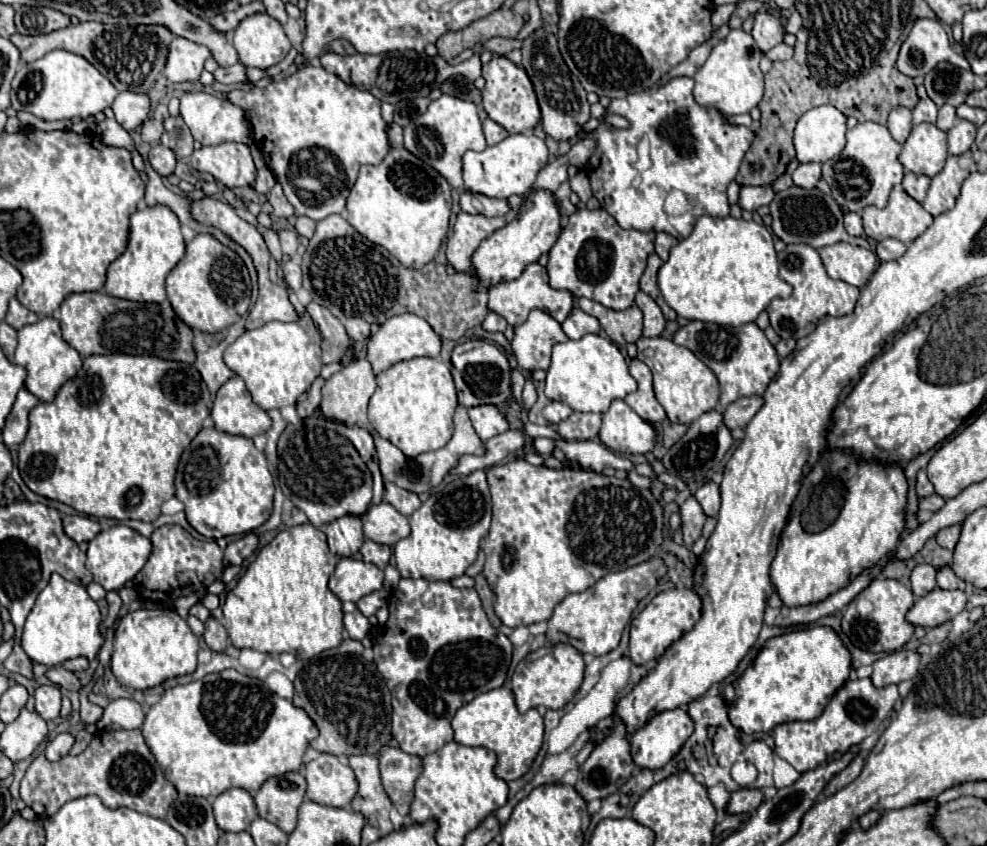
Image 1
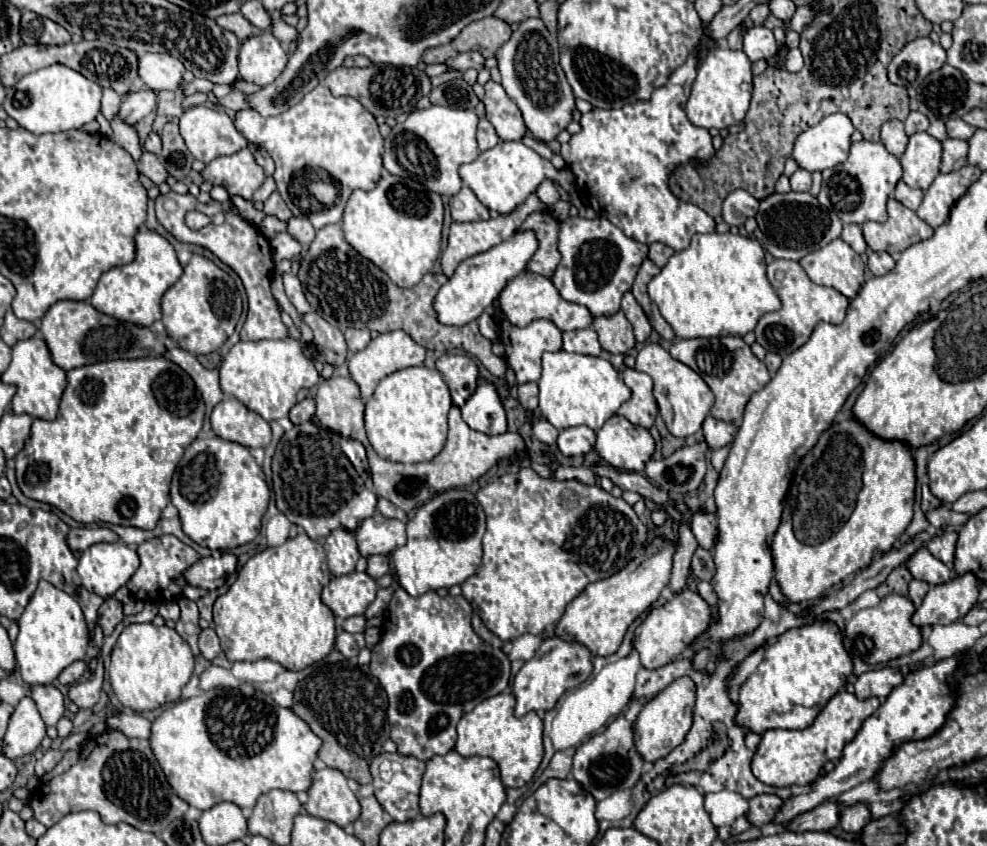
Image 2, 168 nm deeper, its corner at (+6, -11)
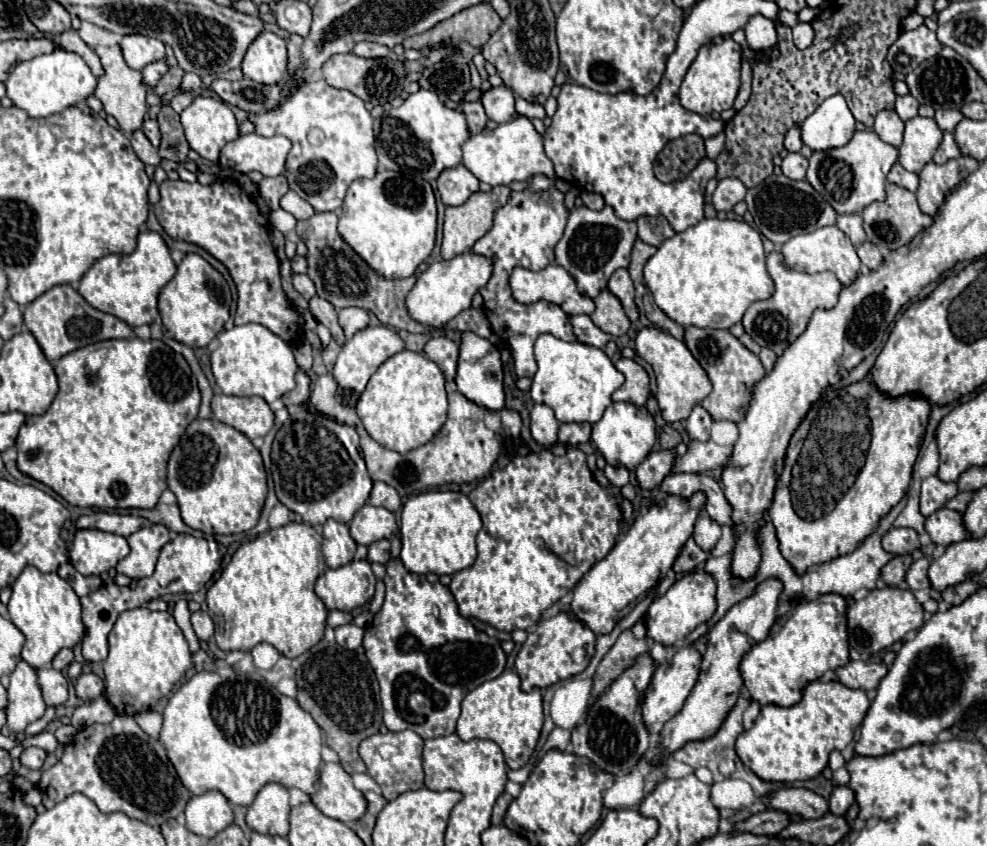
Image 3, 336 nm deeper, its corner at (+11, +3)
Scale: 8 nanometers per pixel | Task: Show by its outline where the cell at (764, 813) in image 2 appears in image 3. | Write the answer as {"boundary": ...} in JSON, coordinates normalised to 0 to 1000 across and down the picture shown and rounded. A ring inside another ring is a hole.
{"boundary":[[[792,931],[778,941],[780,941],[778,955],[792,957],[798,962],[809,962],[815,969],[833,967],[835,962],[839,962],[839,948],[817,931]]]}

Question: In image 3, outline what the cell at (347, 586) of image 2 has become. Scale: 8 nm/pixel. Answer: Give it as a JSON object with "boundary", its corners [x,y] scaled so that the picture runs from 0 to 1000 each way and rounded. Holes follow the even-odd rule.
{"boundary":[[[357,662],[344,671],[332,671],[318,693],[318,700],[332,721],[357,723],[379,707],[381,681],[373,662]]]}

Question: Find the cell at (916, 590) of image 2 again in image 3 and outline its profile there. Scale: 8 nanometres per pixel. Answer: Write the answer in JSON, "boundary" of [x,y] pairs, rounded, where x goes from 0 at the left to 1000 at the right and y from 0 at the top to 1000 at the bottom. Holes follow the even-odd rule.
{"boundary":[[[934,657],[930,662],[926,662],[926,667],[922,669],[920,678],[918,678],[918,688],[922,690],[922,697],[934,697],[934,695],[942,695],[942,686],[940,686],[940,669],[942,669],[942,660]]]}

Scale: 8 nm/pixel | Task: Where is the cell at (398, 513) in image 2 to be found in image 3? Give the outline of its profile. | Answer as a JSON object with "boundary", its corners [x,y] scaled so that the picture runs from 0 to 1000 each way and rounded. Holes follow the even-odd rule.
{"boundary":[[[379,570],[379,577],[375,582],[375,593],[379,598],[387,598],[395,605],[401,605],[407,598],[407,591],[405,591],[403,582],[389,570]]]}

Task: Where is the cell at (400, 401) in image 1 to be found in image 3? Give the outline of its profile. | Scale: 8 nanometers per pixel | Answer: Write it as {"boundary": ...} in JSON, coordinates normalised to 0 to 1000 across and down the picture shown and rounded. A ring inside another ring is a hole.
{"boundary":[[[407,414],[393,423],[375,447],[361,478],[371,511],[389,530],[411,537],[430,527],[452,499],[452,461],[448,437],[428,418]]]}

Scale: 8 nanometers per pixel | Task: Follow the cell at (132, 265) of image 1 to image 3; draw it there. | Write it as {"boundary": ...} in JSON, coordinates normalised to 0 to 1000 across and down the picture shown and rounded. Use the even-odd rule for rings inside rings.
{"boundary":[[[144,272],[140,279],[140,291],[134,300],[109,300],[97,307],[91,319],[83,326],[79,345],[81,350],[101,369],[113,371],[128,381],[130,385],[154,383],[160,376],[160,348],[176,329],[178,312],[172,305],[162,277]]]}

